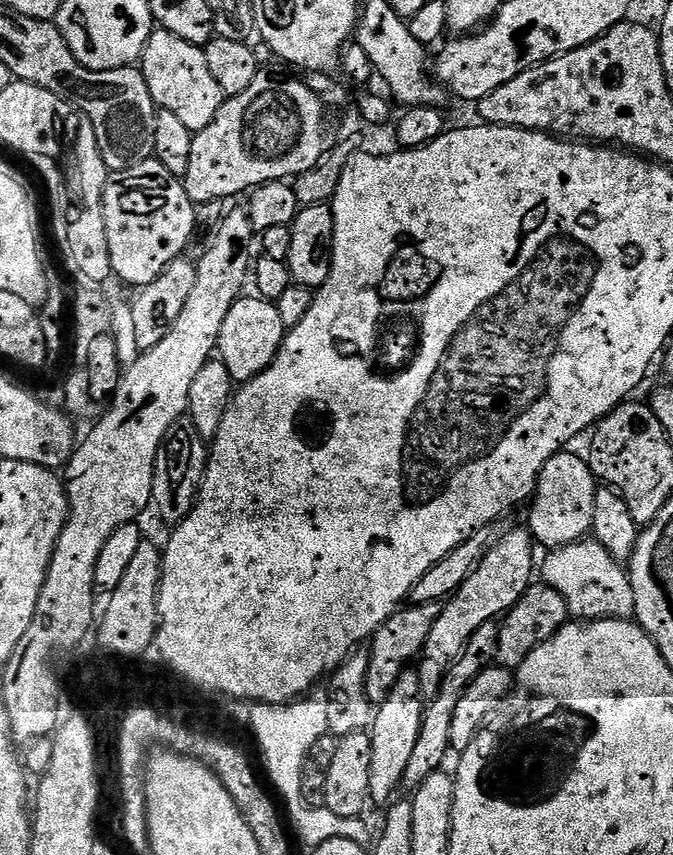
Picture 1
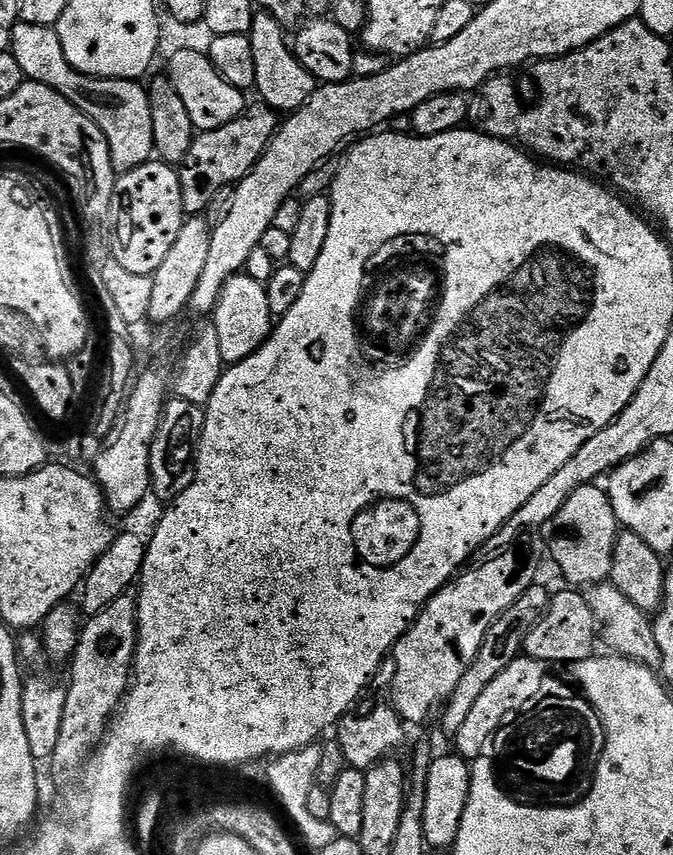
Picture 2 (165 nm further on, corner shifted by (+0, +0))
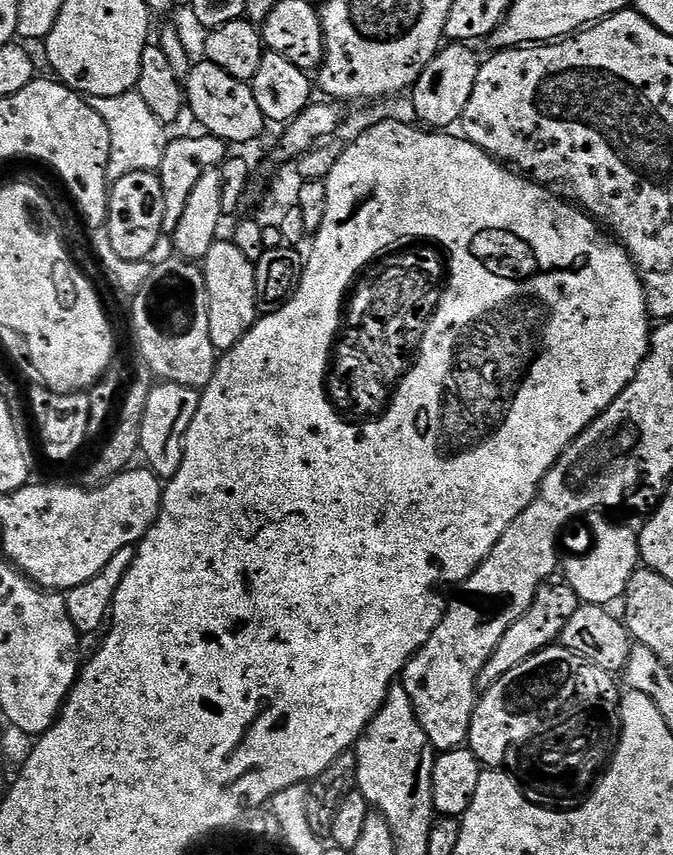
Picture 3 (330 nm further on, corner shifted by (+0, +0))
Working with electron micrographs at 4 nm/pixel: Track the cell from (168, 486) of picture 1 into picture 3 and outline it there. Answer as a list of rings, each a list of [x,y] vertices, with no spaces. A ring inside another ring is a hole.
[[[167,382],[157,383],[150,390],[146,401],[145,413],[142,415],[140,452],[148,460],[151,468],[161,481],[167,482],[178,474],[178,466],[182,466],[184,457],[184,439],[186,430],[190,430],[190,422],[194,422],[194,414],[198,414],[200,392],[195,388],[178,386]]]

